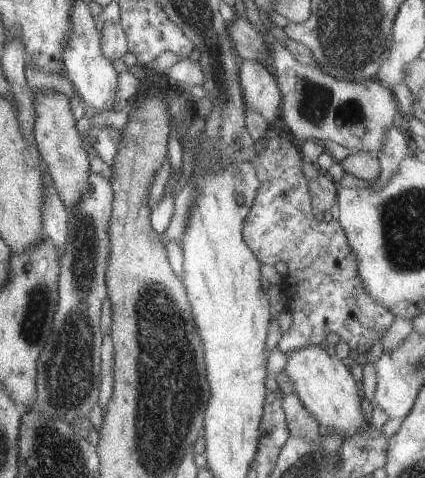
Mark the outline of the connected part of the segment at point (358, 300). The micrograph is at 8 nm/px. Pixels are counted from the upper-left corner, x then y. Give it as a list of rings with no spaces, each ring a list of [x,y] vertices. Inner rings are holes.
[[[270,134],[263,144],[264,148],[258,158],[252,160],[255,165],[256,177],[259,180],[259,189],[255,192],[253,203],[250,205],[246,219],[243,219],[241,233],[245,245],[251,250],[259,263],[275,263],[281,261],[286,265],[279,289],[284,308],[292,314],[291,325],[276,343],[276,347],[283,353],[297,351],[303,347],[317,346],[329,334],[335,334],[343,341],[349,351],[356,351],[358,355],[367,353],[376,341],[380,341],[385,331],[391,327],[394,317],[381,303],[375,303],[361,285],[355,267],[355,255],[347,247],[347,239],[343,229],[331,235],[323,235],[317,229],[318,221],[313,218],[313,209],[307,191],[307,180],[301,171],[304,160],[299,157],[299,151],[293,143],[285,137]]]

